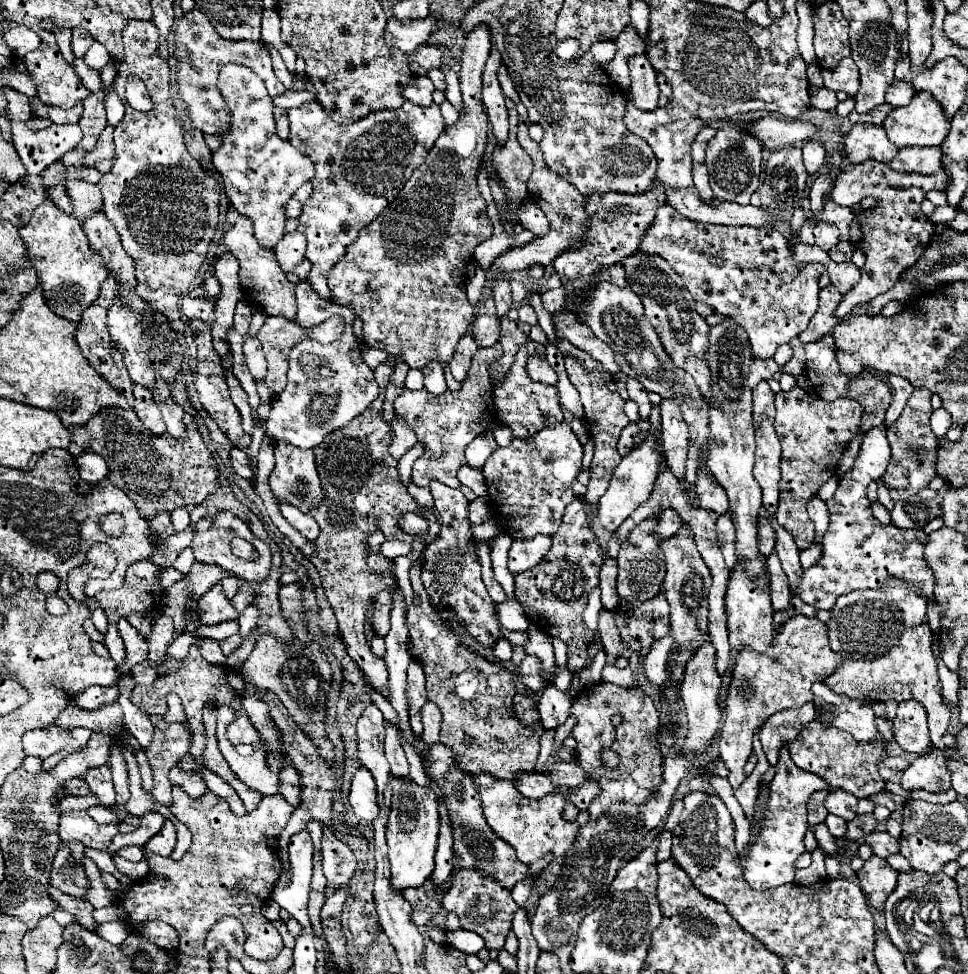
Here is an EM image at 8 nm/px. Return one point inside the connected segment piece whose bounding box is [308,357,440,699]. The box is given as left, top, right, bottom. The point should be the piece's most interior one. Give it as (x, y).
(360, 479)

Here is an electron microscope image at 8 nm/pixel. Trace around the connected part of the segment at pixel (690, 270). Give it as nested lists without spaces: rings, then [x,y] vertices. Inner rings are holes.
[[[662,205],[658,207],[654,223],[648,227],[638,249],[646,255],[660,255],[670,263],[670,267],[684,279],[686,289],[692,293],[698,315],[708,317],[720,313],[744,327],[752,345],[752,353],[758,359],[772,357],[778,345],[790,343],[794,337],[798,337],[818,309],[820,288],[817,278],[825,271],[824,266],[810,263],[804,269],[796,269],[788,239],[772,227],[704,225],[678,215],[678,211],[670,205]]]

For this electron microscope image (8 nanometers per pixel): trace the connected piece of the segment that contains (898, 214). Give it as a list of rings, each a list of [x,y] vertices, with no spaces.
[[[864,161],[858,165],[844,167],[836,179],[836,185],[832,189],[834,201],[850,201],[856,203],[866,195],[872,195],[878,199],[878,207],[872,211],[866,211],[854,219],[850,225],[850,241],[858,247],[862,247],[866,255],[866,263],[860,269],[862,277],[860,281],[842,297],[838,303],[834,315],[840,319],[846,317],[852,307],[872,301],[876,295],[886,293],[890,287],[898,283],[898,277],[912,267],[918,257],[926,251],[926,247],[932,241],[934,225],[924,217],[920,211],[920,203],[924,201],[926,191],[930,189],[944,189],[946,187],[946,175],[944,171],[936,175],[918,175],[918,173],[898,173],[892,171],[886,163],[878,161]]]

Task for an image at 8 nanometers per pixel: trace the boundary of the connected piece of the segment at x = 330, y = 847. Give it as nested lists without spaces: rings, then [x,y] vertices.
[[[324,827],[322,837],[322,871],[328,879],[328,889],[346,887],[356,871],[354,853],[344,841],[336,839],[336,835],[328,827]]]

